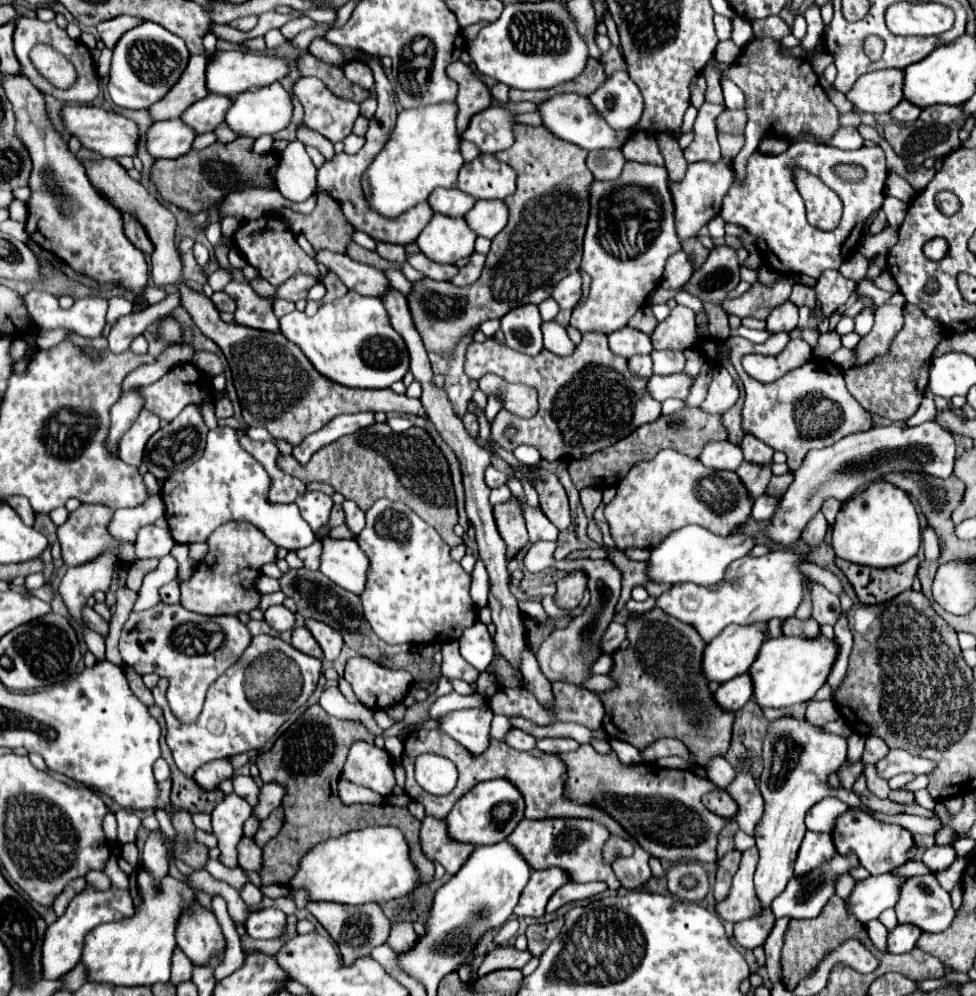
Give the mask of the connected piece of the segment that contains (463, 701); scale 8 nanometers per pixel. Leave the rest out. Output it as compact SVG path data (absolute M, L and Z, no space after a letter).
M450 692L450 694L446 694L446 696L440 696L440 698L428 708L428 718L434 720L434 718L438 718L438 716L442 716L442 714L452 712L452 710L462 710L462 708L468 708L468 706L478 708L478 706L482 706L482 704L484 704L484 698L480 698L476 692L470 694L470 696L460 696L460 694L456 694L456 692Z

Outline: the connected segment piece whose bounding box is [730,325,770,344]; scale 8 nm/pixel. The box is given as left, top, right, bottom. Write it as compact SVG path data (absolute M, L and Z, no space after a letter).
M741 325L739 329L730 332L730 337L733 336L741 336L750 340L753 343L758 344L764 343L770 337L770 332L768 330L764 331L750 330Z

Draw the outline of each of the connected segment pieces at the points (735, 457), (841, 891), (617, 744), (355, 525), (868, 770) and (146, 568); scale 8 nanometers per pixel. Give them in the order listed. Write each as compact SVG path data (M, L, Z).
M728 440L708 442L698 460L712 470L736 470L742 464L742 450Z
M840 876L838 878L838 882L836 882L836 894L842 898L842 900L848 900L848 896L850 896L850 892L852 892L852 888L856 886L856 880L852 878L852 876Z
M612 738L612 740L610 740L610 746L612 746L614 752L620 756L622 764L632 766L632 764L640 764L640 762L642 762L640 750L634 748L632 744L628 744L628 742L624 742L624 740L618 740L618 738Z
M344 500L342 502L342 510L344 510L344 524L346 524L346 528L354 536L358 536L362 532L362 528L364 528L364 512L352 500Z
M866 764L864 766L864 776L866 776L866 784L868 784L868 790L878 796L878 798L888 798L888 782L884 778L880 778L876 772L872 772L872 764Z
M151 558L147 560L138 561L133 564L128 572L128 577L126 581L126 587L138 592L141 588L143 577L150 571L154 570L158 565L159 560L156 558Z

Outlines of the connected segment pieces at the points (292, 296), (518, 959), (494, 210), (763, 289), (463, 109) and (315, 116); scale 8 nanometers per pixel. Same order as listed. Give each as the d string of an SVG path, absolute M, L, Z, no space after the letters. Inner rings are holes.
M296 272L290 280L286 280L280 288L278 288L278 298L290 300L290 302L298 302L298 300L306 300L308 290L316 284L316 278L312 274L304 274L304 272Z
M512 946L496 948L480 964L480 976L486 976L488 972L504 970L504 968L518 968L518 970L522 970L528 964L530 958L532 958L530 952L518 952Z
M478 200L464 218L478 236L492 240L508 222L508 206L504 200Z
M778 274L778 276L784 276L784 278L778 278L772 286L754 282L752 288L748 292L744 292L740 298L726 300L724 310L738 318L752 316L752 318L764 320L772 308L776 308L778 304L782 304L790 298L790 292L794 286L792 276L788 276L788 274Z
M456 60L448 66L446 74L460 86L458 90L458 116L456 116L456 128L462 134L468 128L468 122L474 114L486 110L492 102L492 94L488 90L488 86L472 72L470 66L466 66L464 62Z
M300 78L300 80L294 84L294 94L296 94L296 98L300 100L300 104L304 106L304 124L306 124L310 130L320 132L322 136L326 136L332 144L342 142L342 140L352 132L352 126L354 126L356 118L360 116L356 102L342 100L342 98L334 96L334 94L324 86L324 82L318 80L318 78Z

